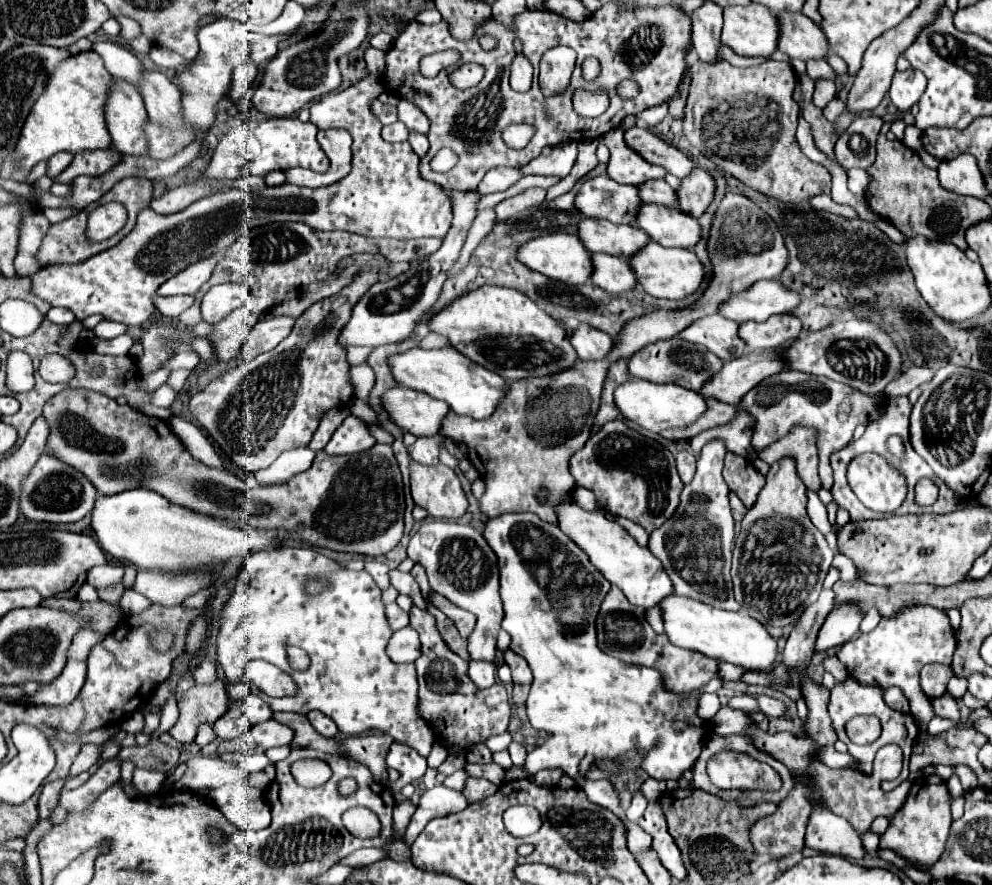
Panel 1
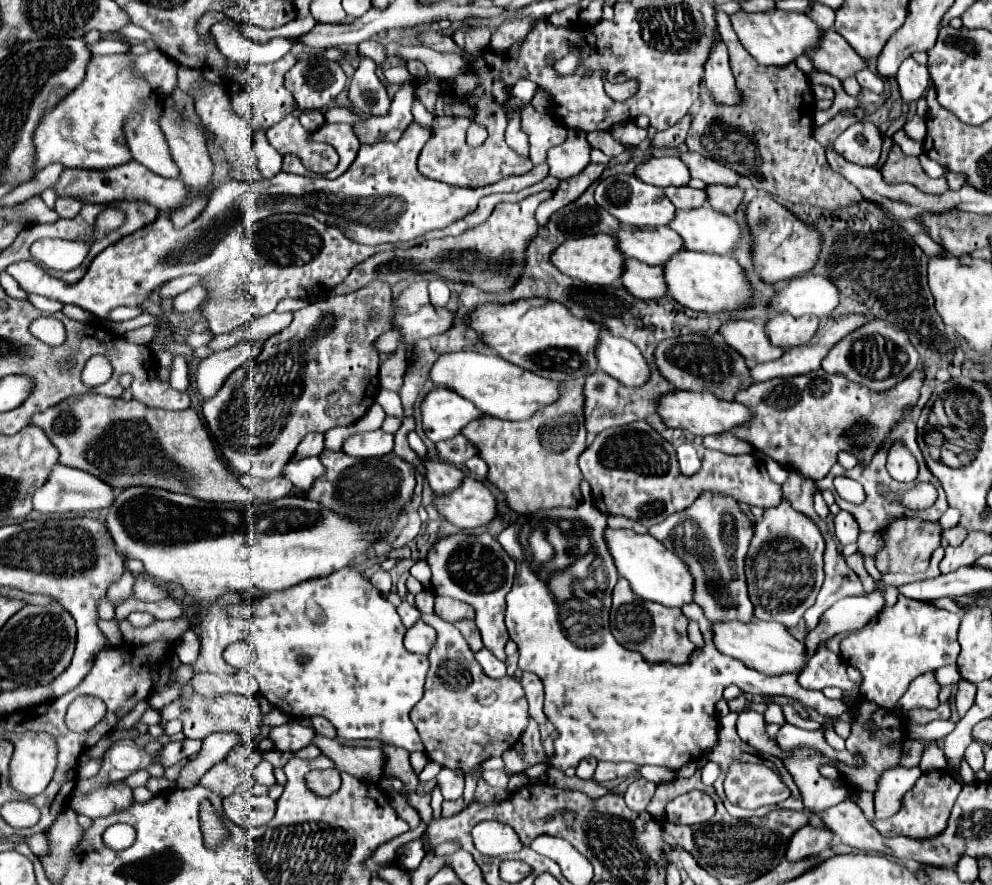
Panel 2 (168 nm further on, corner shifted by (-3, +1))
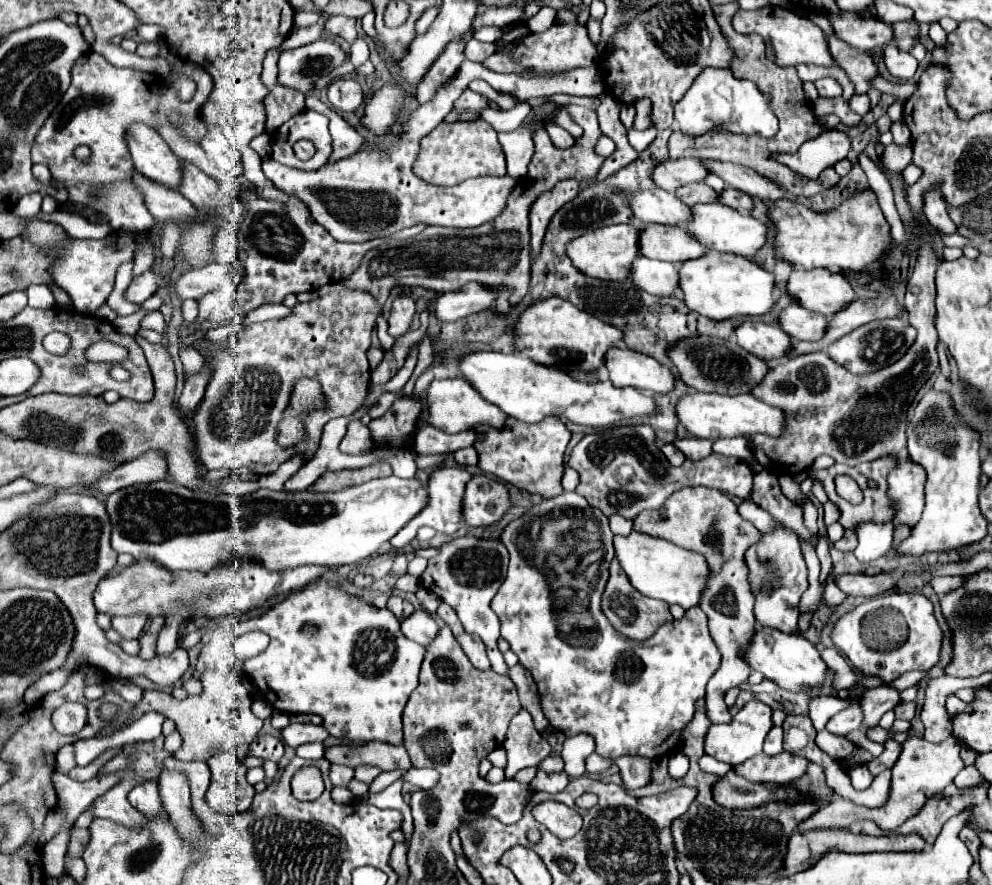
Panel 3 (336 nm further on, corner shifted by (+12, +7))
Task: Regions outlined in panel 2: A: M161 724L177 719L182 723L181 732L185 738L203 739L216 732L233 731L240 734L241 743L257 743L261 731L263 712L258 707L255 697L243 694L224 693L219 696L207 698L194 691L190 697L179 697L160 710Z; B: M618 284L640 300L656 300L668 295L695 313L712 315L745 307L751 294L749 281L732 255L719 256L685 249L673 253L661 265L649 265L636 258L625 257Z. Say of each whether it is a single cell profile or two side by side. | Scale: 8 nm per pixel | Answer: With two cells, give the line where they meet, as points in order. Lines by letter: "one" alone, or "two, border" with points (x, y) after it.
A: one
B: two, border (661, 265), (660, 270), (664, 282), (664, 290), (667, 294)

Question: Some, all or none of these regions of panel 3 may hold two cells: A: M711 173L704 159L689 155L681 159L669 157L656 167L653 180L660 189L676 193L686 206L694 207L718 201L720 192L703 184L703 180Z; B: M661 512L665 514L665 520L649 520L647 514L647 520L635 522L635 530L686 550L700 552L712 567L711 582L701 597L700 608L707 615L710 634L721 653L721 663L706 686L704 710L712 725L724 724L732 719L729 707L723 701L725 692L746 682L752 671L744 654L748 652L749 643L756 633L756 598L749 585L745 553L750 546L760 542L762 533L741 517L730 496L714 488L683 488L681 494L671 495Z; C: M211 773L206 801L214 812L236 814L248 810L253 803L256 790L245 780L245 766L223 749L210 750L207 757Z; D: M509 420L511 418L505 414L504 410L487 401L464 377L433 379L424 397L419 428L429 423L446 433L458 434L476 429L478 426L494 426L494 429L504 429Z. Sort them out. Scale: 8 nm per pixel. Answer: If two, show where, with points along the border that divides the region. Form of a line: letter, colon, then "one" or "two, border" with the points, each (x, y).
A: two, border (702, 182), (695, 181), (682, 185), (676, 192)
B: one
C: one
D: one

